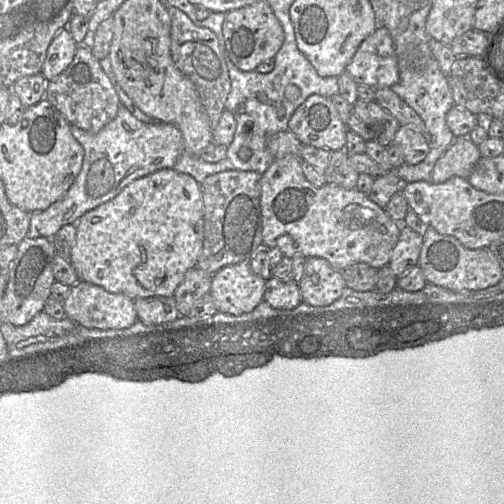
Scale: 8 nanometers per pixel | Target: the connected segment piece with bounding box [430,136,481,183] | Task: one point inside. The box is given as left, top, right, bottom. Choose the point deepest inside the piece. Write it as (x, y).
(460, 157)

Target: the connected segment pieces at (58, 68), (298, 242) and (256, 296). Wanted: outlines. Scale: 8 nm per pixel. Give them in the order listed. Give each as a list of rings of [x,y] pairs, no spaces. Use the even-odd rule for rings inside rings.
[[[63,28],[55,35],[48,47],[41,71],[47,81],[55,79],[70,65],[76,49],[77,44],[68,28]]]
[[[295,155],[274,159],[262,174],[260,206],[263,248],[278,248],[284,256],[291,259],[300,256],[323,258],[338,271],[359,262],[376,269],[388,265],[401,232],[401,224],[395,222],[385,208],[377,205],[356,187],[346,189],[335,183],[313,186],[304,176],[300,157]]]
[[[243,261],[214,273],[210,294],[217,311],[241,315],[251,312],[263,300],[265,282],[252,270],[250,261]]]

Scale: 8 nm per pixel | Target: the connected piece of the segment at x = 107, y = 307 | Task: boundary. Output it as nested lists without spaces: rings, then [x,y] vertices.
[[[81,280],[71,286],[63,308],[66,317],[87,328],[121,329],[137,320],[133,299]]]

